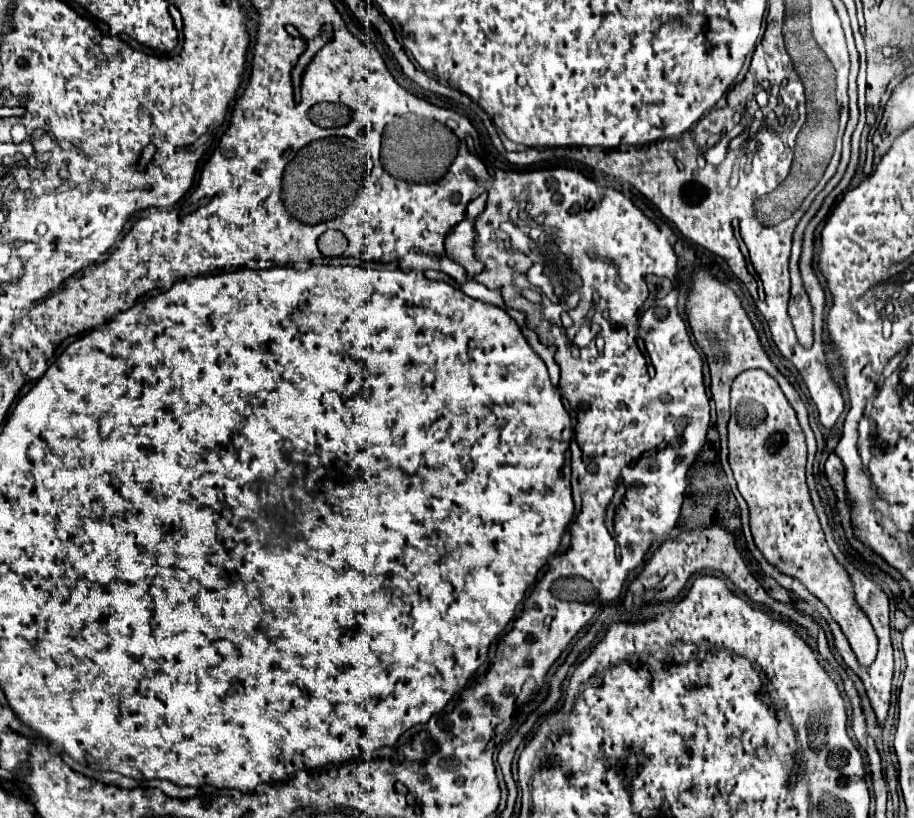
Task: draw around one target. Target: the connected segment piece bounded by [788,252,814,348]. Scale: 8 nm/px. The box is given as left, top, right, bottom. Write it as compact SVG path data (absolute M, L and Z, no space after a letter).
M798 252L792 254L790 258L790 276L792 276L792 294L790 294L790 304L788 312L796 330L796 336L804 348L812 346L814 340L814 330L812 330L812 304L810 298L804 290L800 268L798 268Z

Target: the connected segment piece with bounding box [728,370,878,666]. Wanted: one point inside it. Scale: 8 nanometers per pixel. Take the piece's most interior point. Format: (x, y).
(767, 450)

